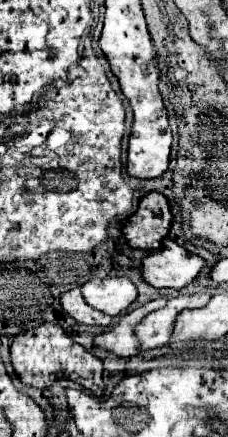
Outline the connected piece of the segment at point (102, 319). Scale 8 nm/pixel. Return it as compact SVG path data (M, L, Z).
M71 289L71 291L63 293L61 295L61 305L77 323L107 327L113 321L111 315L95 311L91 305L87 305L87 301L83 301L83 295L79 293L79 289Z

